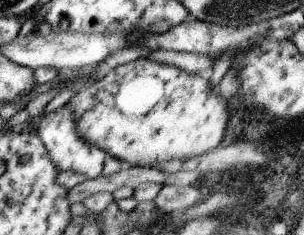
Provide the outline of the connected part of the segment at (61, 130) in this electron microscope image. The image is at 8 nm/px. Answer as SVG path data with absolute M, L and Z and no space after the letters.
M67 104L63 108L55 110L53 114L43 116L43 120L39 122L39 128L37 128L37 138L45 146L47 156L51 158L51 162L59 170L59 174L69 170L69 172L81 174L85 180L95 180L95 178L109 178L113 174L119 174L119 172L125 172L131 168L127 162L121 162L117 158L109 158L109 154L105 154L103 150L97 150L97 148L81 142L79 134L75 132L75 120L73 120Z

